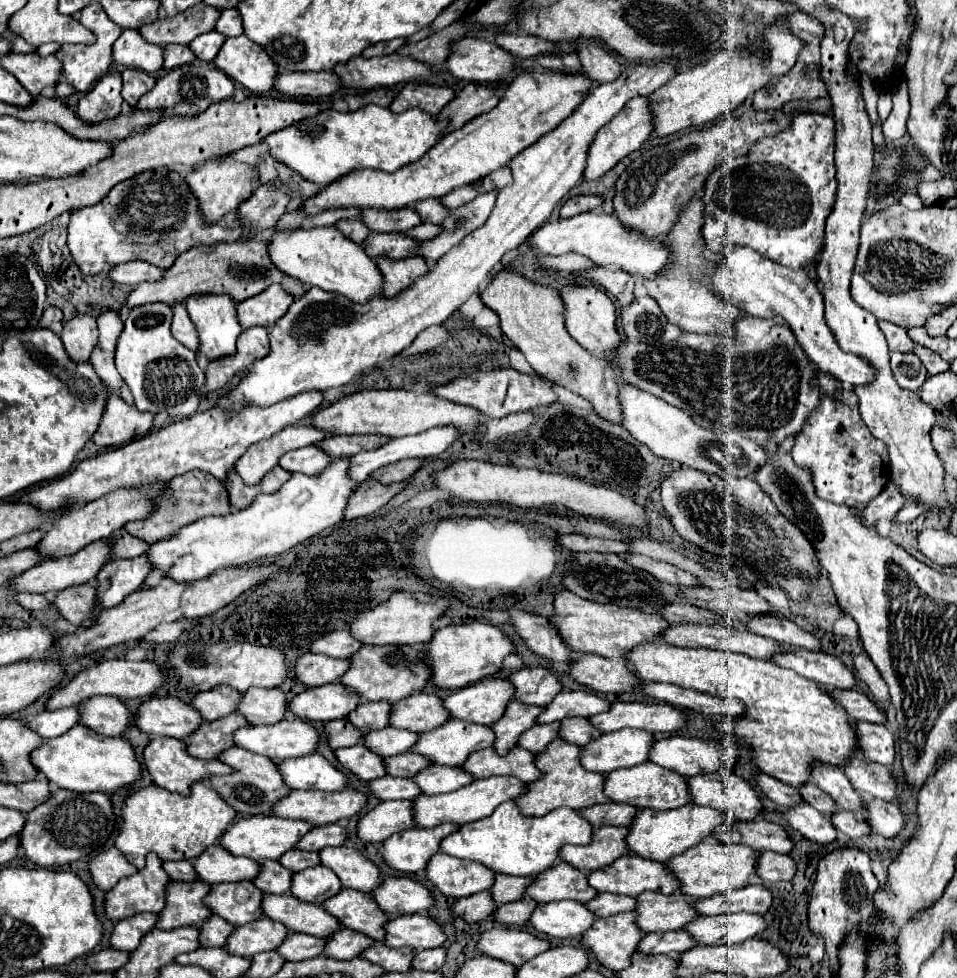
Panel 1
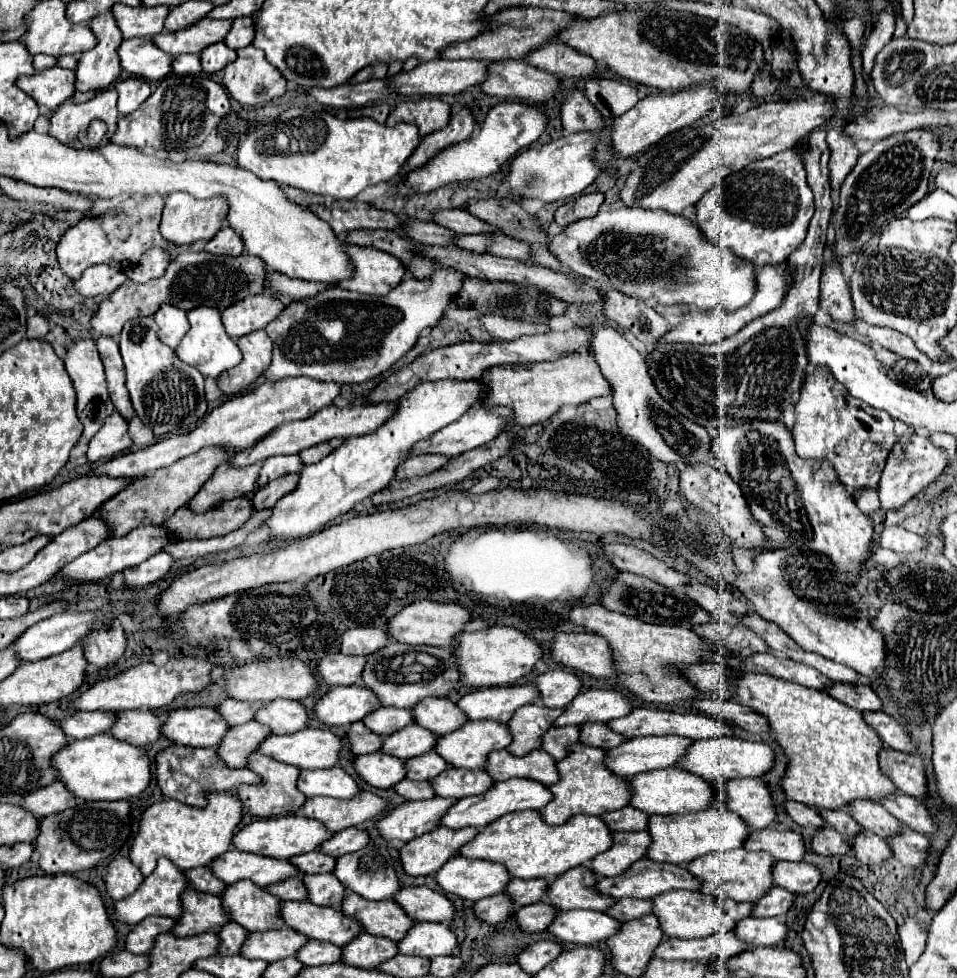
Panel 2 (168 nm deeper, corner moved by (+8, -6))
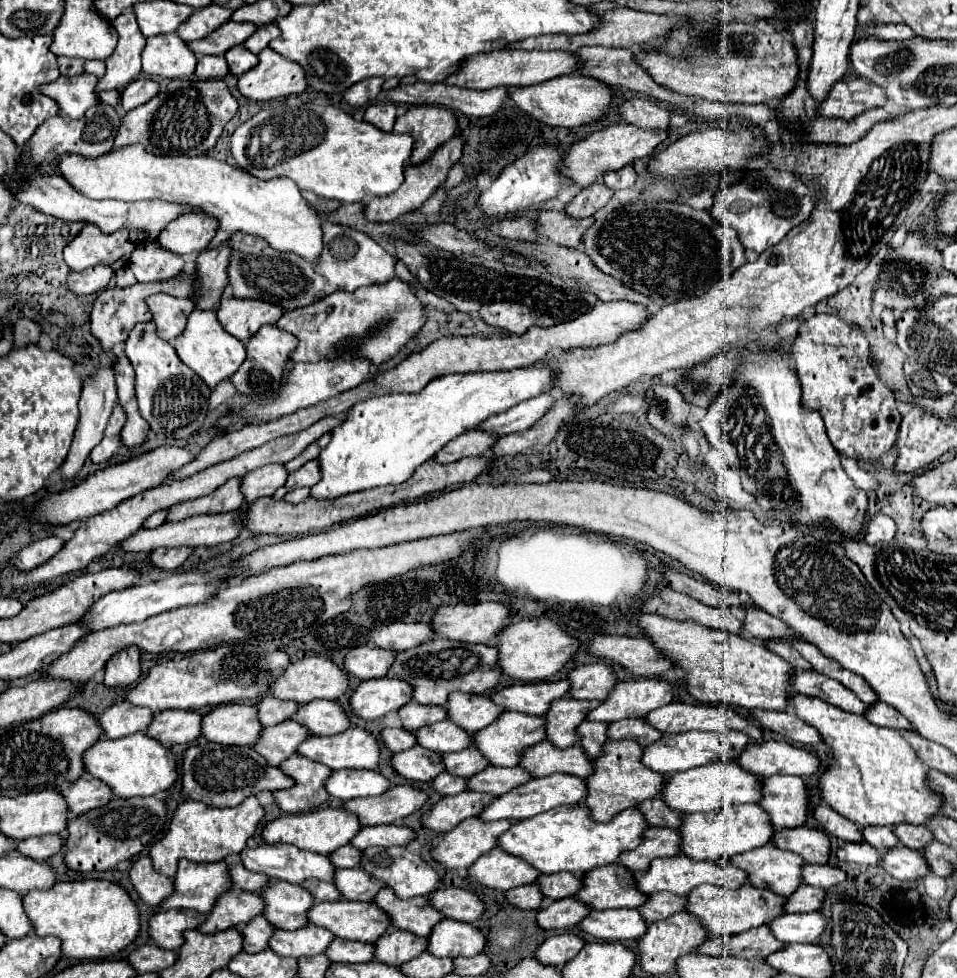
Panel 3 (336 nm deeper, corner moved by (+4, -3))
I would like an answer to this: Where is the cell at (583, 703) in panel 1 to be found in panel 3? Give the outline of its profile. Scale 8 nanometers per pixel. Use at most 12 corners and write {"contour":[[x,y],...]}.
{"contour":[[666,681],[616,683],[588,721],[644,717],[674,699]]}

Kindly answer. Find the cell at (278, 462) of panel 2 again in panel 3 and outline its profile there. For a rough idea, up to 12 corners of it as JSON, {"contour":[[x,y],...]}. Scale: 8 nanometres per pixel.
{"contour":[[264,465],[242,479],[246,501],[274,495],[288,471]]}

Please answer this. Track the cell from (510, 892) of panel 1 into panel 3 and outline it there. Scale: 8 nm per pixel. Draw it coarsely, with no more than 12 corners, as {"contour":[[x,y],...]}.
{"contour":[[540,875],[536,885],[548,899],[572,897],[582,877]]}

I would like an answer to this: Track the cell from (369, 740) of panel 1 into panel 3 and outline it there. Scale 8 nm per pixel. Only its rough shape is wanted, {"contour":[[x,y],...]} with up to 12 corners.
{"contour":[[450,719],[414,731],[416,743],[434,753],[470,747],[472,735]]}

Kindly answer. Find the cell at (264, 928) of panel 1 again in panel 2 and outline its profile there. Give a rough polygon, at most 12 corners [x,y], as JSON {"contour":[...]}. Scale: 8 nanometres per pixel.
{"contour":[[282,930],[252,932],[242,956],[266,962],[296,956],[306,936]]}

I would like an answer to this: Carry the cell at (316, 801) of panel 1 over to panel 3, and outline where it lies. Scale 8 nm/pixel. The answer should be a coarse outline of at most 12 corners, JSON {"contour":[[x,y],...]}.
{"contour":[[402,785],[344,801],[362,827],[394,823],[428,795]]}

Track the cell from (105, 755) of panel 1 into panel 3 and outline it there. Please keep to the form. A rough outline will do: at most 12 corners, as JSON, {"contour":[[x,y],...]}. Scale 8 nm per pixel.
{"contour":[[134,733],[84,751],[84,771],[114,797],[150,797],[176,781],[176,759]]}

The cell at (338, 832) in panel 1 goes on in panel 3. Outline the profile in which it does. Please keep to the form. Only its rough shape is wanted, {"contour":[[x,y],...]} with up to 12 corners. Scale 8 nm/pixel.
{"contour":[[398,825],[362,827],[350,841],[370,845],[408,845],[414,833]]}

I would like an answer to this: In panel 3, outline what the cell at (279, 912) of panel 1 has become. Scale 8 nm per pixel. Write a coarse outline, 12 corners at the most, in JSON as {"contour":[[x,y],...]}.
{"contour":[[372,902],[314,903],[308,921],[340,939],[374,943],[390,927]]}

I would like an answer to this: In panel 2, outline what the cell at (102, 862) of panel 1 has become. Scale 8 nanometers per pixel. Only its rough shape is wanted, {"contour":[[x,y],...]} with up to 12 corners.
{"contour":[[130,858],[108,866],[106,886],[114,900],[126,898],[144,880]]}

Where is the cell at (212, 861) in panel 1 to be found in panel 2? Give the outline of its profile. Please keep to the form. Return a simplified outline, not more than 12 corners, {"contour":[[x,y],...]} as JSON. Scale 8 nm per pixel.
{"contour":[[240,852],[210,868],[226,884],[258,886],[302,876],[290,860]]}

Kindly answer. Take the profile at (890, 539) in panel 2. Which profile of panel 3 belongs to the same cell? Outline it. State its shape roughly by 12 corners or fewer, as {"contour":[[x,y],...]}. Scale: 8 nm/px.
{"contour":[[878,513],[864,531],[864,541],[876,545],[896,537],[896,523]]}

